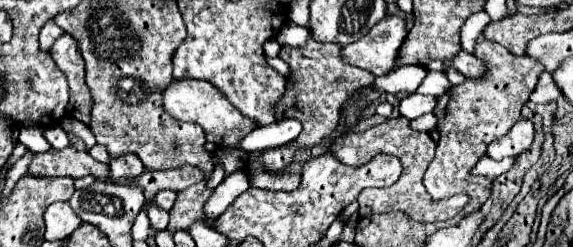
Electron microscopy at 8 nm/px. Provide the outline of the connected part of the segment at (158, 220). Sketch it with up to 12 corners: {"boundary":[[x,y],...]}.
{"boundary":[[147,201],[149,223],[155,231],[167,229],[169,211]]}

